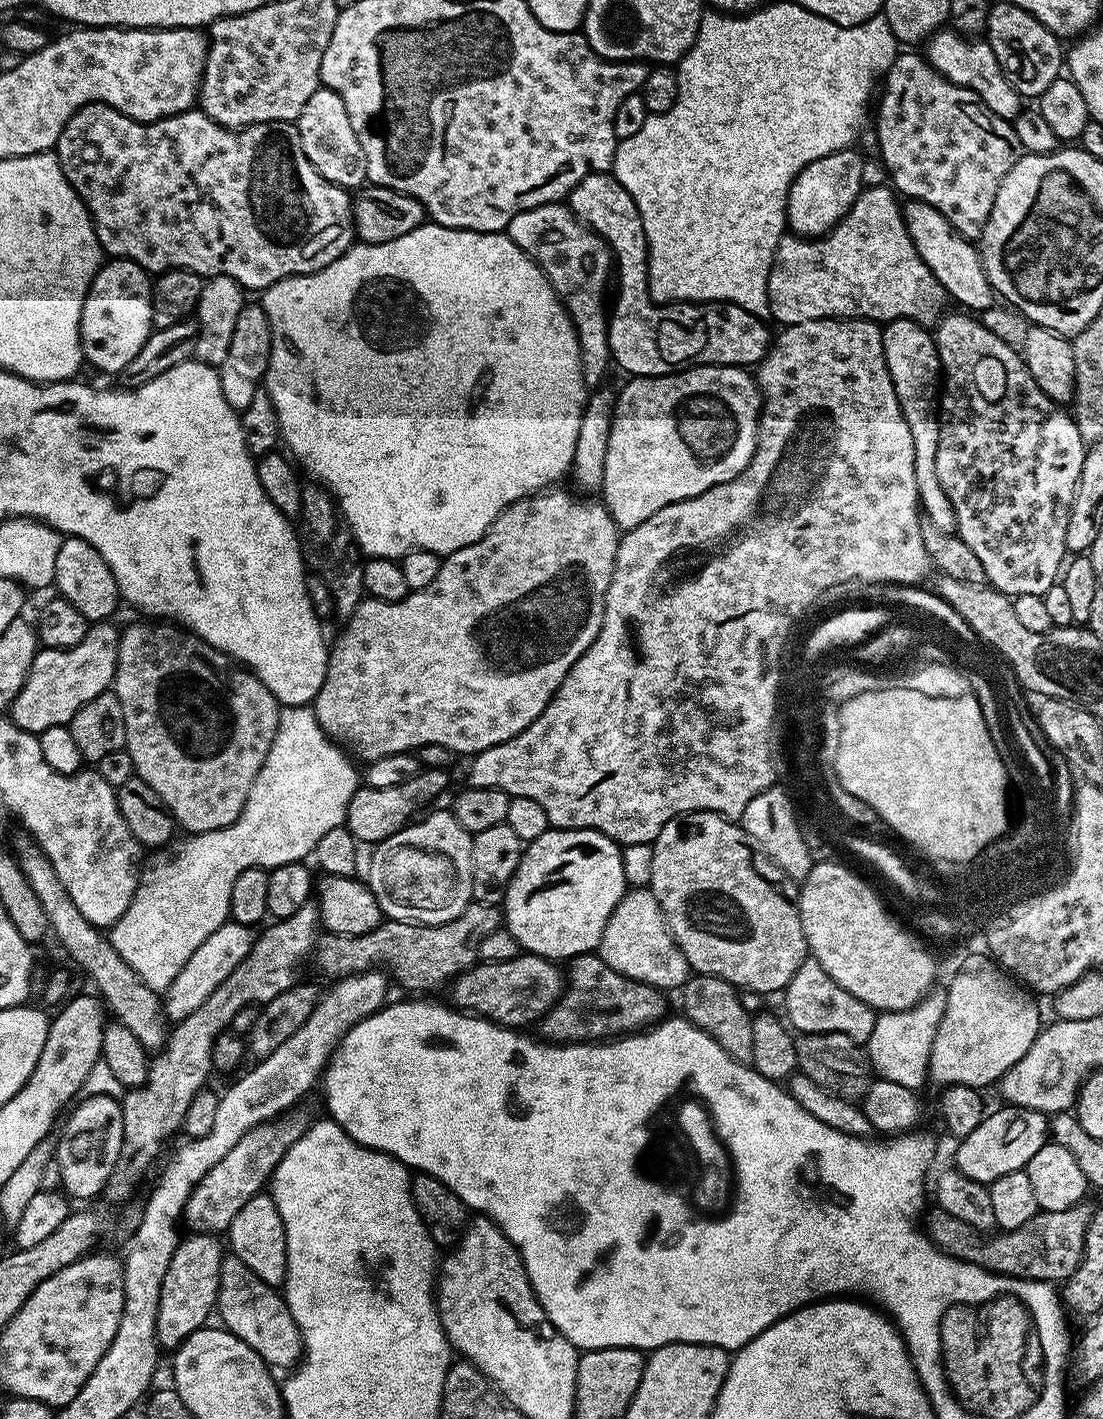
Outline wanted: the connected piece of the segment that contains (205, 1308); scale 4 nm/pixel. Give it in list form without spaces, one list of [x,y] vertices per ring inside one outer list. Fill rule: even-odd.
[[[188,1234],[174,1250],[158,1302],[156,1342],[161,1349],[179,1348],[186,1337],[209,1323],[208,1315],[213,1315],[218,1298],[220,1262],[226,1255],[225,1245],[216,1240],[219,1239],[212,1234]]]

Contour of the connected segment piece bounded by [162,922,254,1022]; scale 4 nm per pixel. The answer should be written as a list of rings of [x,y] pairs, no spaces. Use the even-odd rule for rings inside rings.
[[[229,922],[218,926],[218,930],[214,930],[214,934],[210,934],[210,938],[206,938],[206,942],[194,950],[190,962],[182,966],[178,978],[168,987],[162,1000],[165,1017],[169,1021],[179,1022],[194,1014],[194,1010],[198,1010],[198,1006],[202,1006],[202,1002],[206,1002],[206,998],[210,998],[210,994],[214,994],[214,990],[218,990],[218,986],[222,986],[222,982],[234,974],[234,970],[238,970],[240,963],[250,954],[253,943],[254,932],[249,925]]]

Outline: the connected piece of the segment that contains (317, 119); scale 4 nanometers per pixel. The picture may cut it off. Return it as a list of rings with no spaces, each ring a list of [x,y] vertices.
[[[320,87],[310,97],[310,102],[302,106],[302,114],[294,123],[296,129],[300,131],[302,150],[306,158],[310,158],[314,170],[318,170],[322,178],[338,185],[339,188],[349,190],[359,189],[367,181],[366,154],[362,154],[362,146],[358,143],[358,134],[354,134],[354,126],[350,126],[346,102],[342,102],[337,92]]]

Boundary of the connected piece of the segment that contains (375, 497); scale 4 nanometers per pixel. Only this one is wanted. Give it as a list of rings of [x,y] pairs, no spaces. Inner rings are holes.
[[[425,222],[419,224],[414,230],[410,230],[410,234],[402,234],[402,238],[394,238],[390,242],[382,242],[381,244],[353,243],[351,248],[346,249],[339,258],[330,262],[322,270],[312,272],[308,276],[291,276],[285,280],[279,280],[278,283],[263,289],[262,296],[264,296],[262,307],[268,316],[268,324],[272,327],[266,391],[268,397],[272,399],[274,410],[278,414],[283,447],[291,453],[295,463],[305,473],[308,471],[312,475],[309,477],[313,481],[323,484],[336,497],[340,512],[352,531],[352,539],[356,541],[365,557],[381,556],[387,560],[396,560],[407,555],[412,549],[436,552],[441,558],[449,556],[454,550],[462,550],[462,546],[470,546],[481,540],[488,533],[489,526],[498,518],[498,514],[502,514],[502,510],[506,510],[506,506],[510,506],[527,496],[533,496],[535,492],[543,492],[553,487],[557,482],[563,481],[560,480],[563,476],[565,479],[569,475],[574,458],[574,446],[578,442],[578,426],[582,426],[584,405],[588,403],[590,395],[589,389],[584,383],[584,367],[580,361],[580,343],[576,337],[576,327],[573,326],[571,318],[568,317],[568,311],[564,308],[564,303],[553,290],[552,283],[546,278],[543,270],[504,232],[475,232],[461,228],[447,228],[435,222]]]

